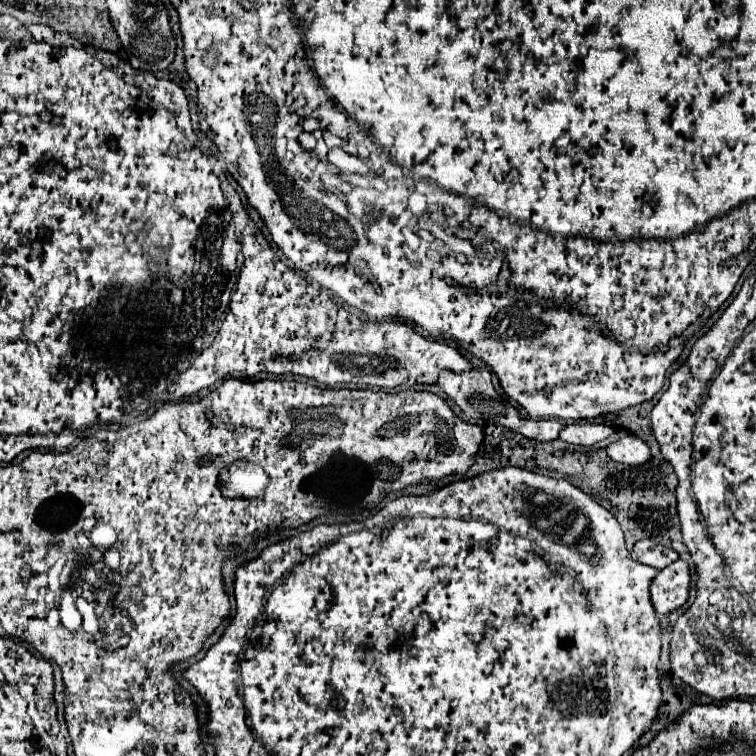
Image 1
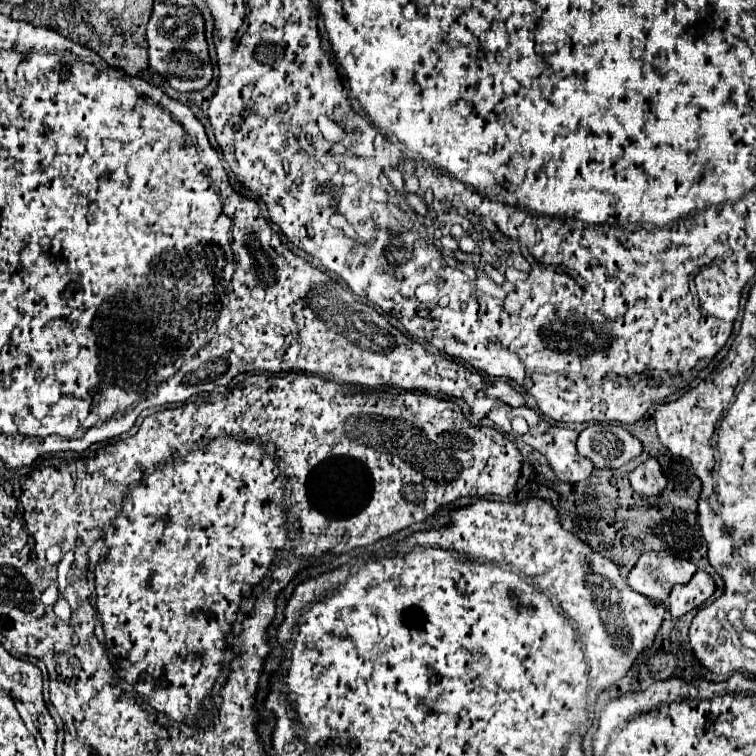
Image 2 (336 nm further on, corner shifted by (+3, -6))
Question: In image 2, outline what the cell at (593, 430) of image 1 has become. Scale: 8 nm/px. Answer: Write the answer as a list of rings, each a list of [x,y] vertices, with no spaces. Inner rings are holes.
[[[612,422],[592,424],[582,430],[576,448],[584,458],[592,460],[594,468],[618,468],[642,452],[640,440]]]

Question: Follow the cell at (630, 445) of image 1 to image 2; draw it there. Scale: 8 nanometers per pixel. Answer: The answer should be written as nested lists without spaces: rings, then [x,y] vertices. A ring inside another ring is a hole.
[[[648,458],[642,462],[636,470],[630,472],[630,484],[636,492],[642,492],[642,496],[652,496],[656,492],[664,490],[666,478],[662,474],[662,468],[656,458]]]

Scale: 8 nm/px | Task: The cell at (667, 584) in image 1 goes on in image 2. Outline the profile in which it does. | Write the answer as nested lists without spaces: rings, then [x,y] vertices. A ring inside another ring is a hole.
[[[696,572],[688,584],[676,584],[668,596],[668,612],[672,618],[700,608],[714,594],[714,580],[706,572]]]

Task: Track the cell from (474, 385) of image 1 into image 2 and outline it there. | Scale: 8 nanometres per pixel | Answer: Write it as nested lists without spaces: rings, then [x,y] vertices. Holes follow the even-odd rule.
[[[504,406],[504,408],[496,408],[488,414],[488,420],[492,420],[496,426],[500,426],[506,434],[512,432],[510,428],[510,416],[524,416],[528,420],[528,426],[530,426],[530,432],[524,434],[524,442],[530,444],[534,450],[538,450],[550,464],[550,468],[554,470],[556,478],[562,480],[562,482],[580,482],[580,480],[586,480],[592,472],[592,462],[584,456],[580,456],[576,452],[576,438],[578,438],[578,432],[570,430],[570,428],[564,428],[564,426],[550,426],[548,422],[544,422],[534,410],[530,408],[512,408],[510,406]]]

